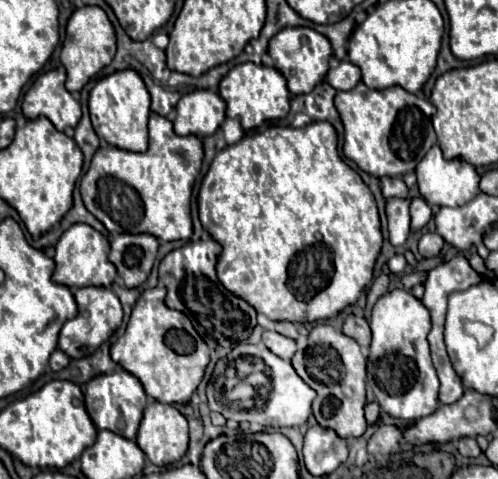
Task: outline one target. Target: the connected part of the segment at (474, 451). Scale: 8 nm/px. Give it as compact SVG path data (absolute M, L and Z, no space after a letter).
M460 438L456 442L456 448L458 448L458 452L462 456L480 456L482 454L482 450L478 448L478 444L476 444L474 438Z

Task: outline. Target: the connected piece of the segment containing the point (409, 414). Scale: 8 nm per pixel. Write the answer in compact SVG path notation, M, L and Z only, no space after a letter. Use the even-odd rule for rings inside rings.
M392 290L384 294L370 318L372 346L368 358L368 382L372 392L390 416L404 420L418 420L430 416L438 408L438 378L430 360L428 332L432 328L430 314L424 304L406 290Z

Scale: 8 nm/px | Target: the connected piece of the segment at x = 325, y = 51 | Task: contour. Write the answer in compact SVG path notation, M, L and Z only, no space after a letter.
M284 28L270 40L268 54L274 60L274 68L286 78L288 90L292 94L308 94L326 76L332 46L322 34L312 28Z

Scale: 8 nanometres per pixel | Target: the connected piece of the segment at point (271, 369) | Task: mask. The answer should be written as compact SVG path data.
M242 342L238 348L242 348L242 354L238 356L256 356L256 358L262 358L266 368L268 368L268 376L272 378L272 390L270 390L270 396L268 396L268 402L260 408L260 410L230 410L226 404L222 404L218 398L216 398L216 390L212 390L212 384L208 384L208 404L210 404L210 410L218 410L220 414L224 414L228 420L236 420L236 422L242 422L242 420L248 420L248 422L260 422L264 424L266 428L298 428L302 424L306 424L308 416L312 414L312 400L316 398L316 390L312 390L298 374L296 370L292 368L292 364L288 360L282 360L278 358L276 354L272 354L262 342L252 346L252 344L246 344Z

